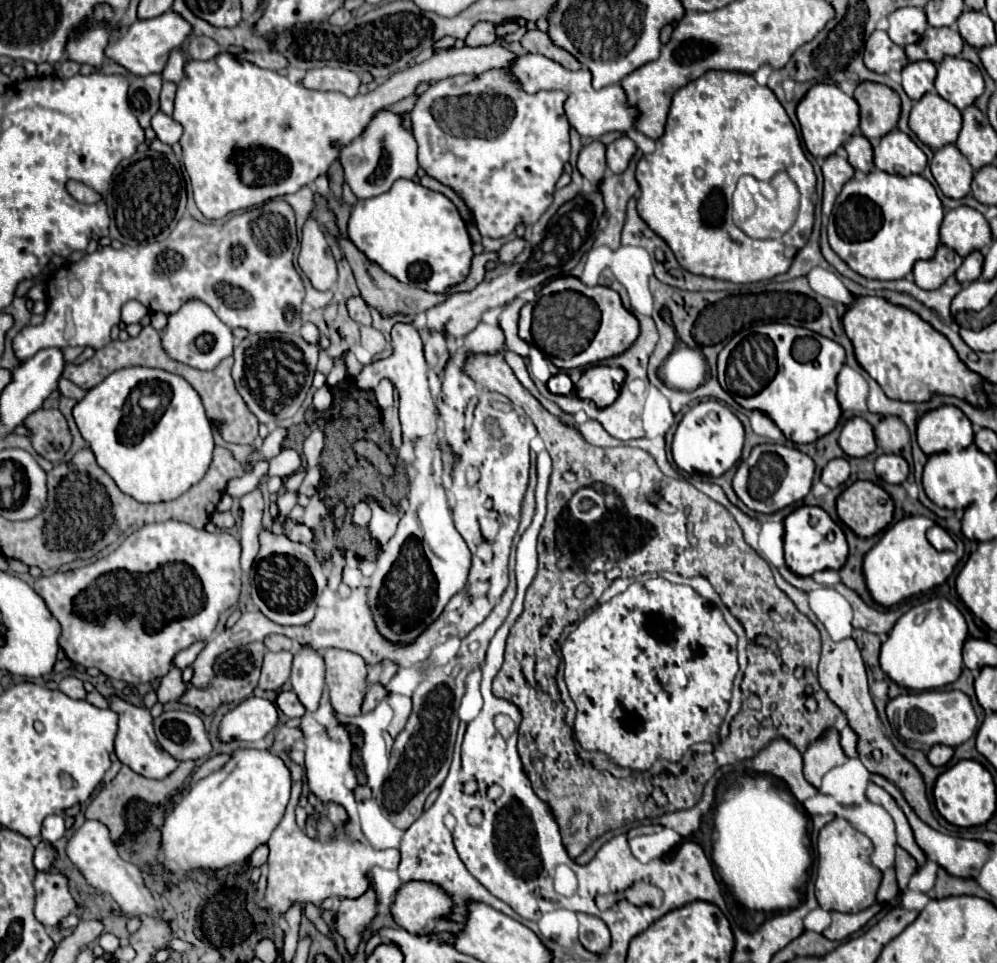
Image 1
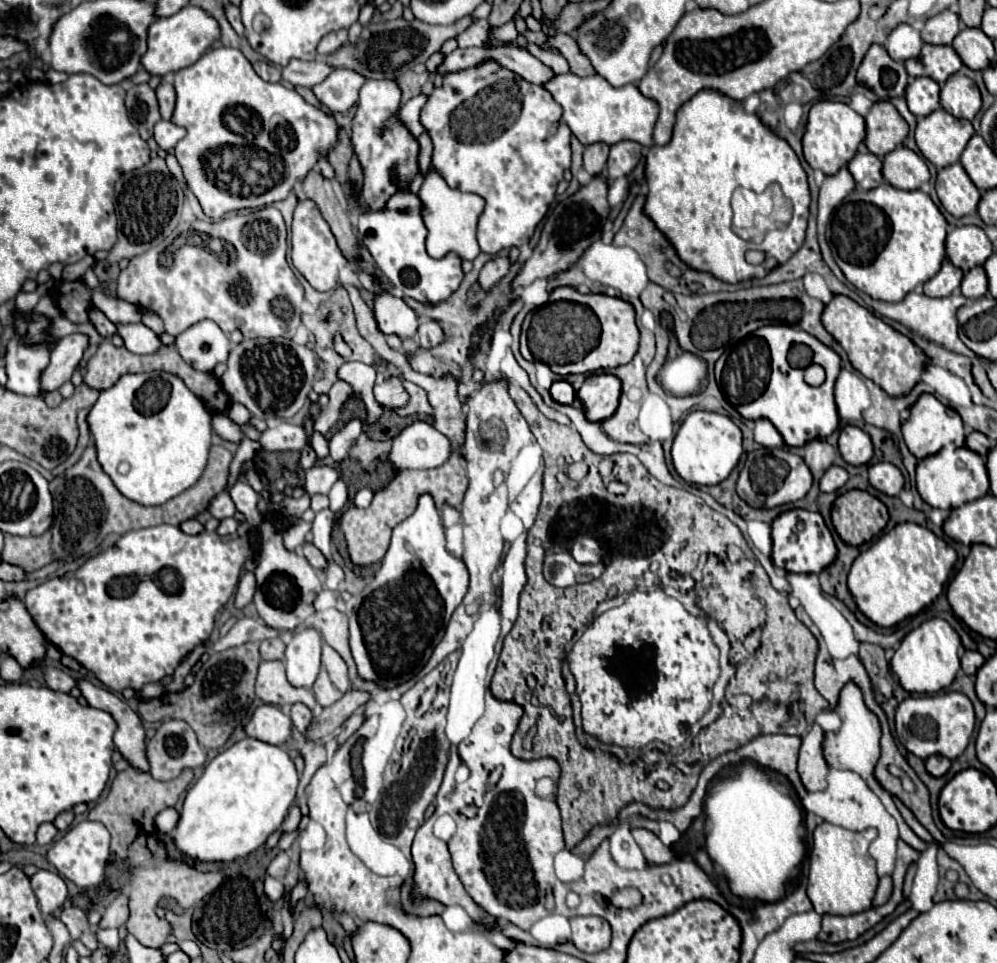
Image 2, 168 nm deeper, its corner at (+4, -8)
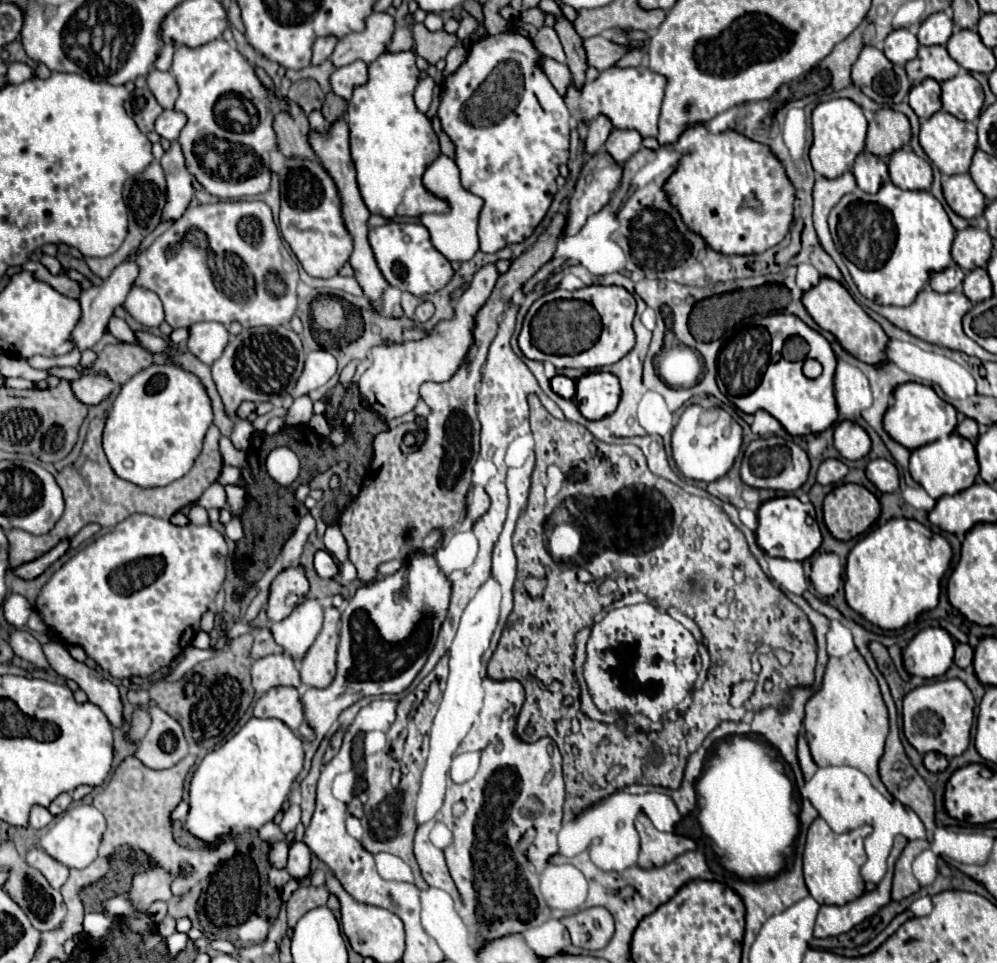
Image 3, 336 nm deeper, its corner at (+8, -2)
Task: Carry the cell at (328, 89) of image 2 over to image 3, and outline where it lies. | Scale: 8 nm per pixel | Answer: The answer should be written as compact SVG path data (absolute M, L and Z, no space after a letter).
M356 60L344 68L338 68L330 78L330 88L342 96L344 100L352 98L352 92L356 86L362 86L368 82L368 64L362 60Z

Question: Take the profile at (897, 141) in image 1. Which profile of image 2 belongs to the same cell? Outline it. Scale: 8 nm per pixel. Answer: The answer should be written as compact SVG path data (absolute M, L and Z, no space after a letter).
M900 144L890 154L884 156L882 176L886 182L890 182L896 188L916 190L920 188L920 184L928 182L930 172L924 158L920 158L916 152Z

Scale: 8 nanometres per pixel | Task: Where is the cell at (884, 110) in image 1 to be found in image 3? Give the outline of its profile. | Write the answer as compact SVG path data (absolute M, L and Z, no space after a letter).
M890 108L878 110L874 122L868 126L866 150L878 158L890 158L896 150L908 144L912 138L912 128L902 112Z

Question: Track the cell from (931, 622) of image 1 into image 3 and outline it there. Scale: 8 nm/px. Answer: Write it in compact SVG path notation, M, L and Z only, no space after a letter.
M926 628L904 648L904 666L922 678L942 676L954 660L954 640L944 628Z

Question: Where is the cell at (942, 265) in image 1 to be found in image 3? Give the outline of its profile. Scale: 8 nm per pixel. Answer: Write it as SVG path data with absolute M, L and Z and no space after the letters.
M950 264L944 272L936 272L932 274L932 280L930 280L930 286L936 290L936 292L952 292L956 290L964 280L964 272L958 264Z

